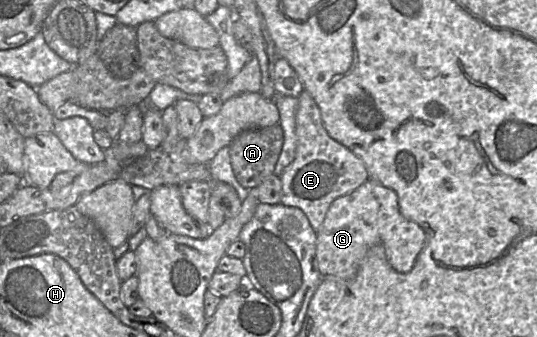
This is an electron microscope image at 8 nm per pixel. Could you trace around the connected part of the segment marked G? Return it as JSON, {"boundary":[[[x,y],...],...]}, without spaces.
{"boundary":[[[368,179],[351,193],[331,203],[316,233],[317,266],[322,276],[349,280],[357,274],[368,250],[381,246],[391,267],[399,273],[408,273],[414,267],[425,242],[423,228],[402,215],[397,194],[379,182]]]}

